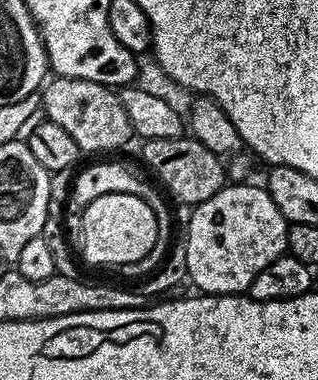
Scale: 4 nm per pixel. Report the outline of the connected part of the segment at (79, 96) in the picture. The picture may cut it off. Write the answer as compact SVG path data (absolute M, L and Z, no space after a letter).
M56 76L51 80L41 91L41 109L47 119L56 122L66 130L66 134L70 134L70 138L74 138L81 153L112 154L108 152L122 147L128 139L133 139L130 118L126 118L126 110L122 110L119 95L109 85L65 76Z

